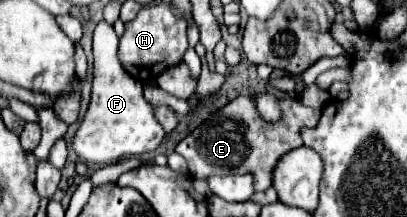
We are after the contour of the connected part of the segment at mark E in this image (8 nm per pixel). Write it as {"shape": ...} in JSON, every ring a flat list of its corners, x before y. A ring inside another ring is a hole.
{"shape":[[240,95,220,111,210,115,186,139,182,139,176,145,176,153,180,153,188,161,192,177,202,179,212,173,220,175,248,173,254,177,254,189,264,191,272,187,272,169,276,161,284,153,302,145,300,129,316,127,320,121,320,109,306,107,294,97,280,99,280,109,282,109,282,121,268,123,258,115,256,105,252,105,252,99,248,95]]}

